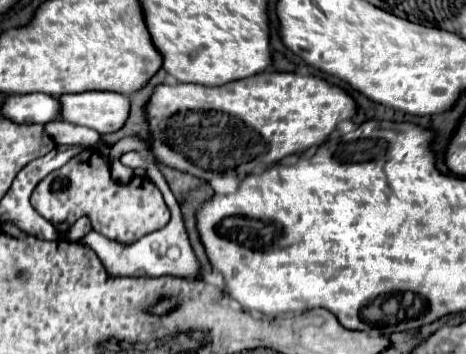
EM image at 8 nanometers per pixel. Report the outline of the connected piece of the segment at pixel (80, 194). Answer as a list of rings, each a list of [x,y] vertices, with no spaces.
[[[85,149],[39,181],[31,195],[31,205],[41,217],[61,229],[61,233],[67,233],[79,217],[87,215],[97,233],[123,245],[131,245],[131,241],[135,243],[143,235],[163,229],[169,221],[165,199],[147,177],[133,177],[127,185],[117,183],[111,177],[109,163],[95,149]]]

